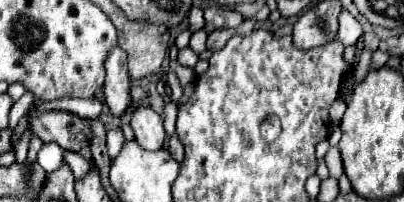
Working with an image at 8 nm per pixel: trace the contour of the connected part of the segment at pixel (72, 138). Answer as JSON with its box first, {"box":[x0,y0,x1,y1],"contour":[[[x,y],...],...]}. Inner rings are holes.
{"box":[28,110,90,152],"contour":[[[30,110],[28,124],[32,130],[32,136],[40,138],[44,144],[56,142],[62,150],[80,152],[84,146],[88,146],[88,124],[90,120],[82,120],[68,112],[36,112]]]}

